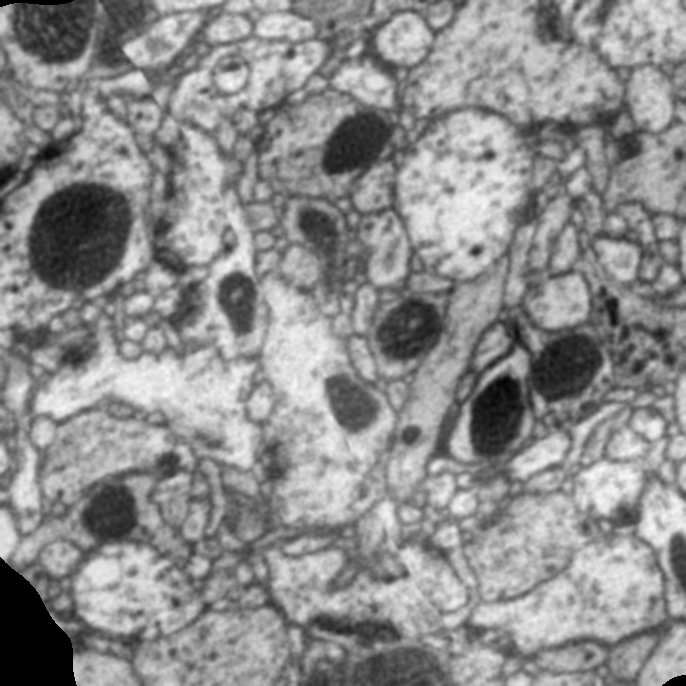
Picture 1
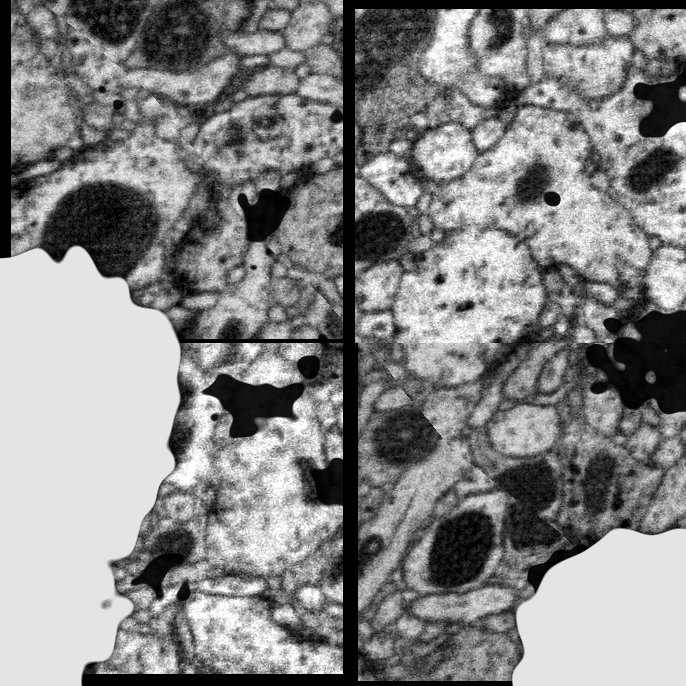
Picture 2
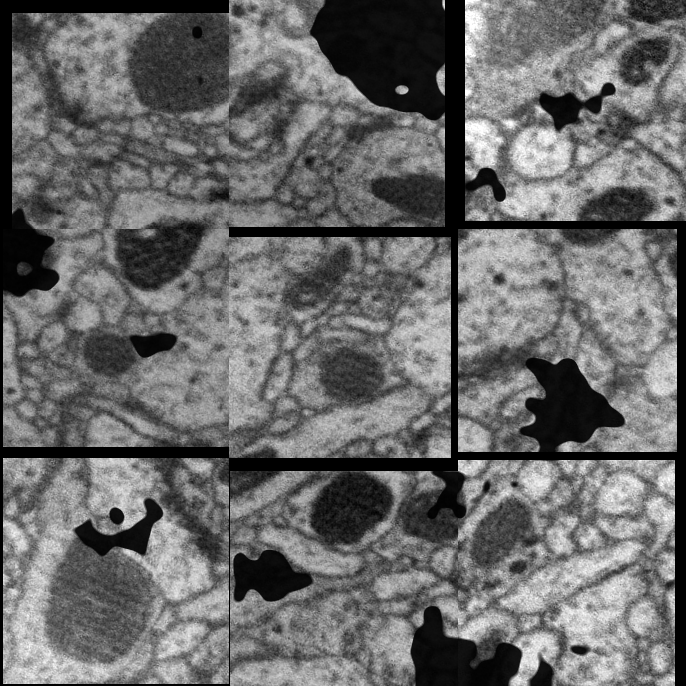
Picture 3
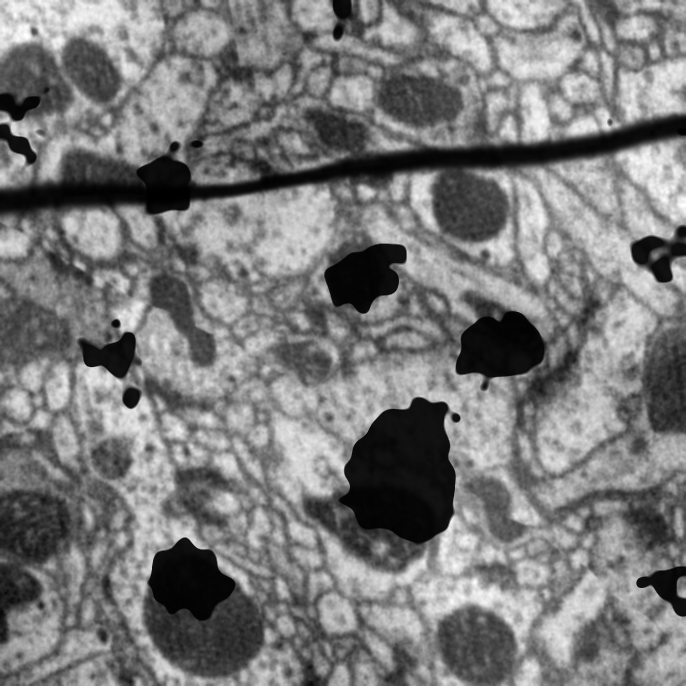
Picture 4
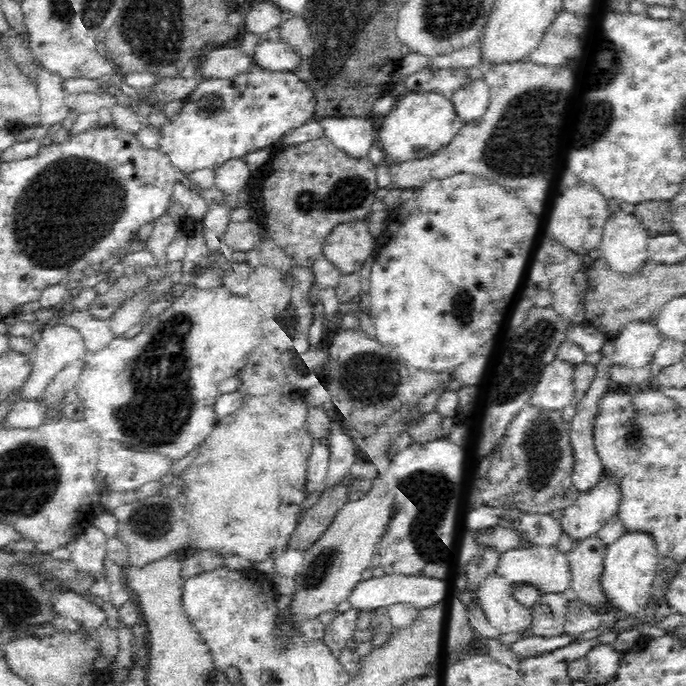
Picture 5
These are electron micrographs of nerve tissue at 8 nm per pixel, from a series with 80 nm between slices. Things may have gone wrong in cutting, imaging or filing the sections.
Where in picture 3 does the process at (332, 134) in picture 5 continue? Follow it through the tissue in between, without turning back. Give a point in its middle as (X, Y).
(485, 139)

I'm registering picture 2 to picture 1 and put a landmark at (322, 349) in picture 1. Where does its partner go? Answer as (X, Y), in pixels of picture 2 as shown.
(301, 429)

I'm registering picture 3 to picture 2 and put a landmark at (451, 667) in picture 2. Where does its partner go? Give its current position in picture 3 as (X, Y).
(289, 607)

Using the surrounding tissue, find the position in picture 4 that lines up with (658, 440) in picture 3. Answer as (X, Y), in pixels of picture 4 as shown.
(263, 5)

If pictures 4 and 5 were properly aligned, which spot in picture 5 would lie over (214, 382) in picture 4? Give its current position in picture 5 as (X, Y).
(278, 214)

